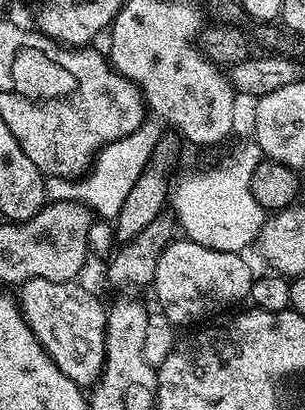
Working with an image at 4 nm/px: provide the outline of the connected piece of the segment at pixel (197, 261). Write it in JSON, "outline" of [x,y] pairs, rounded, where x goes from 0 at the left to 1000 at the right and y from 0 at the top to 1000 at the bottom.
{"outline":[[[616,583],[561,588],[528,615],[498,693],[538,768],[580,793],[613,793],[790,732],[800,737],[830,698],[836,661],[797,629],[790,617],[705,612]]]}

